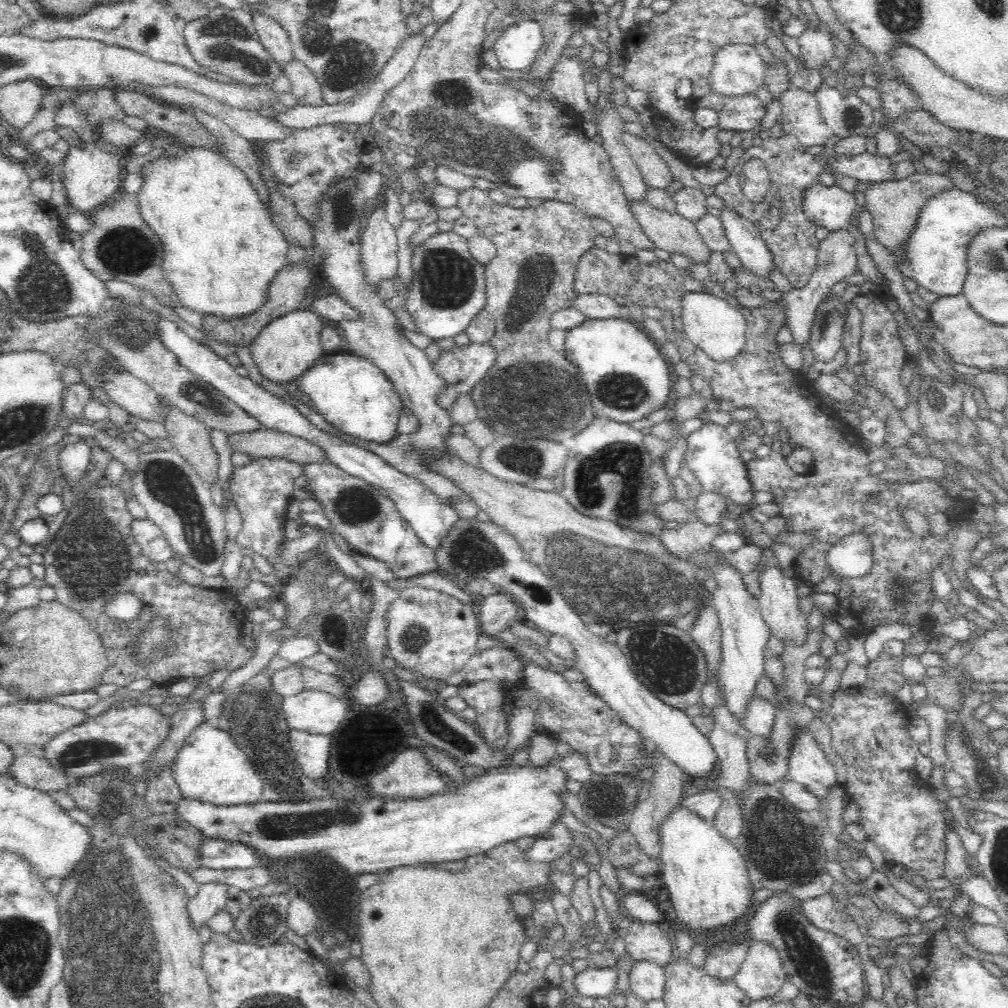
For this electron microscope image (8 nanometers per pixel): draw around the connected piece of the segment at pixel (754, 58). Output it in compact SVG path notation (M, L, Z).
M726 44L714 52L712 56L712 68L710 76L706 78L708 89L712 95L720 97L743 97L744 95L754 95L760 99L760 105L764 109L768 108L772 102L770 95L766 92L760 92L762 88L762 72L764 72L764 61L755 47L750 44Z

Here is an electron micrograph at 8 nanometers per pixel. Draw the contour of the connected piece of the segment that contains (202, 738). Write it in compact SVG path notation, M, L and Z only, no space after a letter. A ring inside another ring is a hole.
M213 723L200 724L187 737L176 758L172 775L181 796L192 800L217 804L219 807L256 804L262 800L264 783L252 758L248 758L231 737Z

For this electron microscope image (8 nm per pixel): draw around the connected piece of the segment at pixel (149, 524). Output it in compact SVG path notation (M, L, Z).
M137 520L131 529L142 555L152 563L172 558L172 547L158 525L152 521Z

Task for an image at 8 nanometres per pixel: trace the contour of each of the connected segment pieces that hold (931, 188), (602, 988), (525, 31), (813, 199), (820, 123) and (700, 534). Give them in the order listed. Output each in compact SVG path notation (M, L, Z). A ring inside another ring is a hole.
M915 172L901 180L892 179L886 182L869 183L863 191L865 207L872 215L874 236L880 245L884 245L886 249L896 249L914 229L925 200L934 196L936 192L952 187L953 182L948 175L930 174L929 172Z
M608 967L588 968L577 974L575 978L575 987L583 997L609 998L610 994L618 986L618 969Z
M519 18L517 23L512 24L506 30L503 29L503 33L499 36L494 45L493 50L499 59L502 72L507 70L510 74L522 72L528 68L536 57L539 55L539 50L542 48L544 39L543 28L534 19Z
M808 184L804 192L800 192L800 202L806 219L828 231L846 229L856 213L853 194L836 184Z
M791 86L783 92L781 102L782 115L790 123L790 134L794 135L803 147L822 146L832 136L832 132L826 126L823 113L820 110L819 101L811 92Z
M688 520L683 529L674 530L670 525L665 525L658 536L670 552L675 552L680 558L686 559L686 554L690 550L711 546L711 542L720 534L722 532L719 524Z

